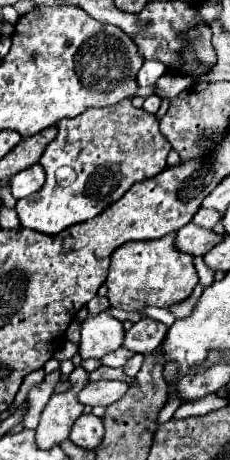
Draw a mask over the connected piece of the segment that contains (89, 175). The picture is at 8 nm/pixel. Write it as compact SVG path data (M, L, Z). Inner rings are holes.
M130 100L104 110L86 110L80 118L64 118L64 122L58 122L58 136L40 158L46 184L40 192L16 204L20 226L54 236L72 224L94 218L120 200L132 184L162 172L166 168L168 150L168 142L160 138L156 116L134 108ZM60 166L70 166L76 172L76 180L66 188L56 182L54 172Z

